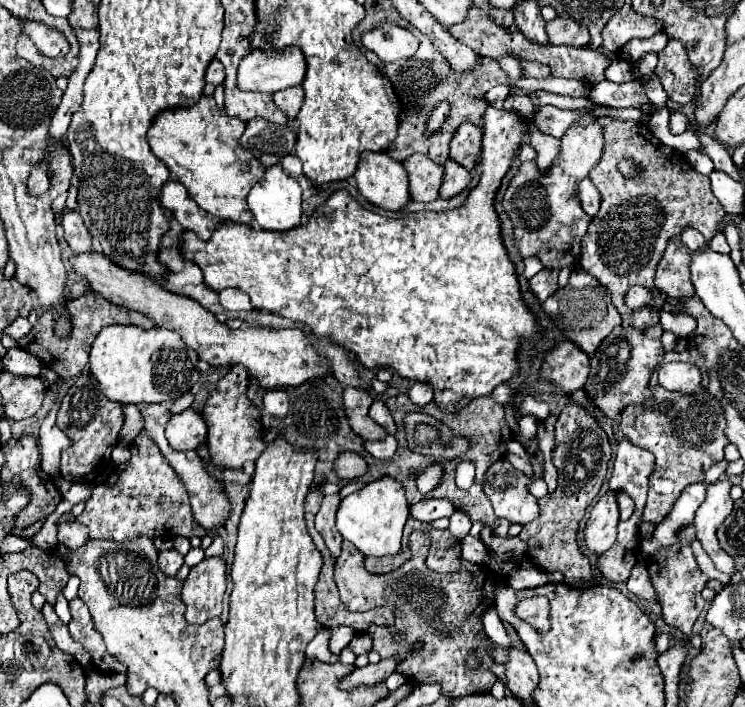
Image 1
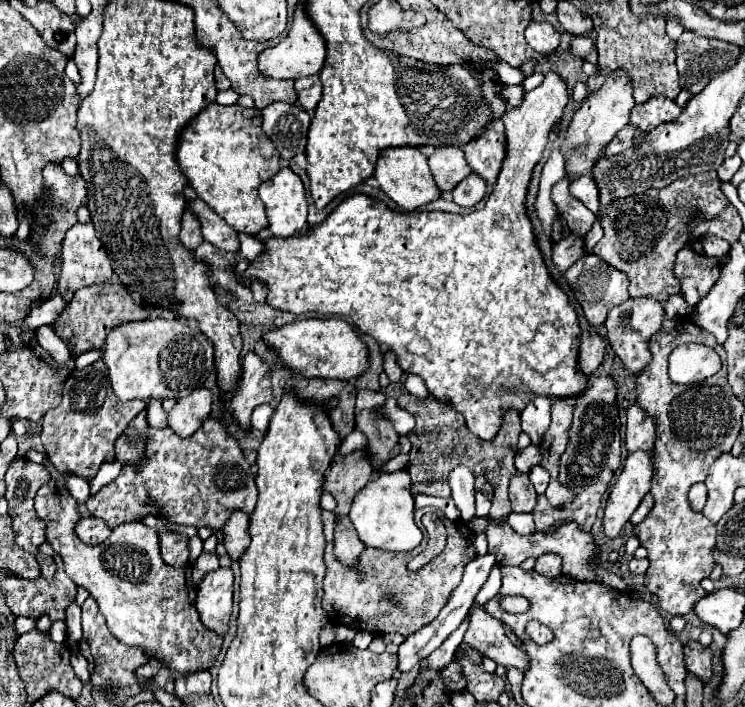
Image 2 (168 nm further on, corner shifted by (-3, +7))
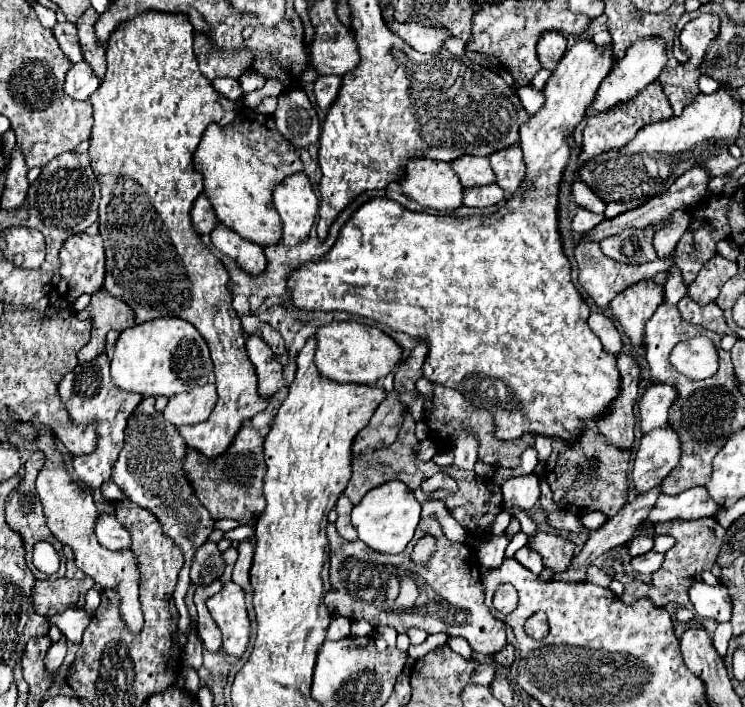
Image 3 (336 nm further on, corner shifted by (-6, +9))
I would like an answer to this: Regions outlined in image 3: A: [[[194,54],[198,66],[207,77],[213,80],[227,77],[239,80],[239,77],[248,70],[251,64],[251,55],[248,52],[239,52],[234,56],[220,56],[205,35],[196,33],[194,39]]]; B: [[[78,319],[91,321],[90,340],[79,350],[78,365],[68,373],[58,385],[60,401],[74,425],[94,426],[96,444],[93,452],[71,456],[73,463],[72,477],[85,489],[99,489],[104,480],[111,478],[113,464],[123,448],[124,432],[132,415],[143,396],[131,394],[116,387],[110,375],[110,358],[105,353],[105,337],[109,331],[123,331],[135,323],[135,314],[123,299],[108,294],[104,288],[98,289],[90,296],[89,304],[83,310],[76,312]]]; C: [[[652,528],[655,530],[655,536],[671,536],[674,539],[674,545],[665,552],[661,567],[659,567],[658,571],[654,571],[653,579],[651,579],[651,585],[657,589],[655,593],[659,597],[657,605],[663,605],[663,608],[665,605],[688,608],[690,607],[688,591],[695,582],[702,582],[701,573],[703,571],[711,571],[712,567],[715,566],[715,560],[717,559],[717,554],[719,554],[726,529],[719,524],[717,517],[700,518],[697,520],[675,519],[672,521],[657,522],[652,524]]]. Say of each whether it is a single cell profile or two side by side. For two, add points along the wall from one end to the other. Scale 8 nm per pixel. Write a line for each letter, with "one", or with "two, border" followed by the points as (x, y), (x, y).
A: one
B: two, border (104, 352), (90, 360), (78, 362)
C: one

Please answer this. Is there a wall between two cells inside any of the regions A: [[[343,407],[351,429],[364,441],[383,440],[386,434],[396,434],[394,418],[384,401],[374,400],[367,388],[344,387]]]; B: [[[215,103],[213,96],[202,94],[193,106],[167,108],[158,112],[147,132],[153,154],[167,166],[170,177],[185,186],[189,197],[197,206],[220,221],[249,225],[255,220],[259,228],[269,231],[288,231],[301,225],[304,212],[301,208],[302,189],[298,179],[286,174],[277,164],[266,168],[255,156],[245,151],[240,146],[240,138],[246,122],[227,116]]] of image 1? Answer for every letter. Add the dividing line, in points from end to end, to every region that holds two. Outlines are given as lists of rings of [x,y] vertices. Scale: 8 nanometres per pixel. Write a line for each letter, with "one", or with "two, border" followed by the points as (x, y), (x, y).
A: two, border (373, 399), (368, 407), (367, 414), (387, 432)
B: two, border (266, 168), (247, 194), (248, 210), (253, 219)

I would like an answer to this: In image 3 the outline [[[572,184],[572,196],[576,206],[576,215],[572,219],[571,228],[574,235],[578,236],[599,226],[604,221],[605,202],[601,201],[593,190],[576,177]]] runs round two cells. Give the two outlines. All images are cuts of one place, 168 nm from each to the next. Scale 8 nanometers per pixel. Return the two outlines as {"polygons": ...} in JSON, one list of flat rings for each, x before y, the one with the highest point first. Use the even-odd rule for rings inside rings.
{"polygons":[[[576,177,571,184,576,206,583,207,583,210,591,211,591,213,604,214,605,202,601,201,582,179]],[[578,207,576,215,572,219,571,228,573,229,574,235,578,236,590,231,595,226,599,226,603,221,604,214,591,213,591,211,583,210,583,207]]]}

